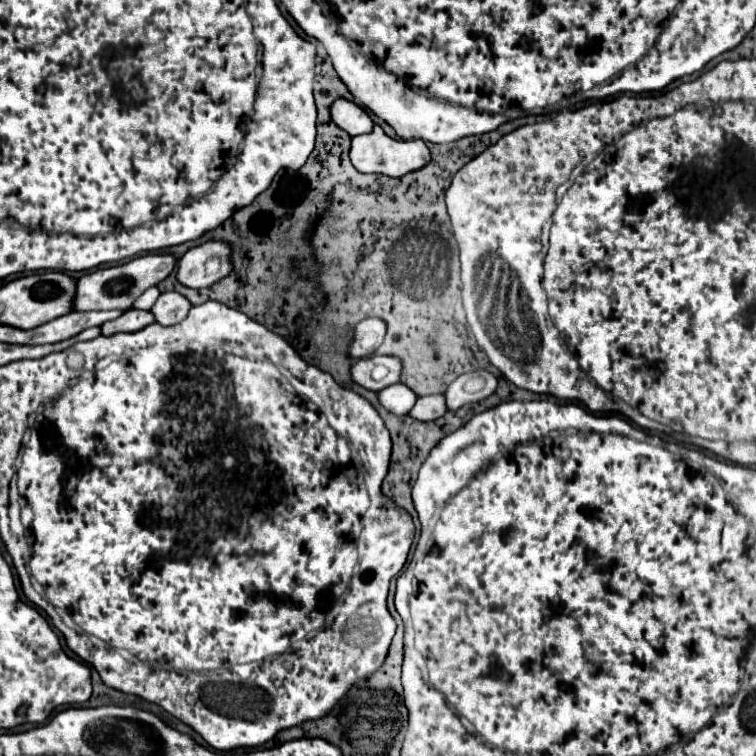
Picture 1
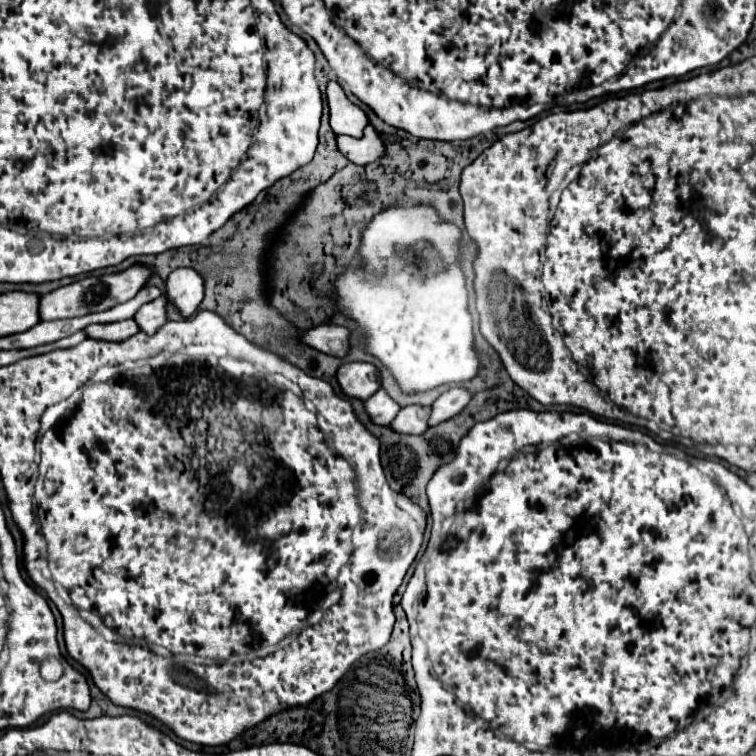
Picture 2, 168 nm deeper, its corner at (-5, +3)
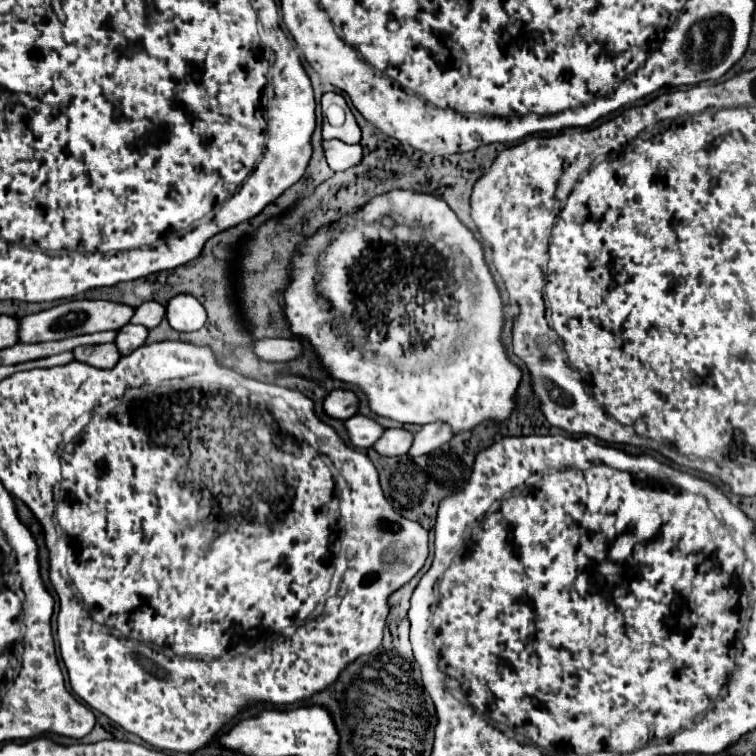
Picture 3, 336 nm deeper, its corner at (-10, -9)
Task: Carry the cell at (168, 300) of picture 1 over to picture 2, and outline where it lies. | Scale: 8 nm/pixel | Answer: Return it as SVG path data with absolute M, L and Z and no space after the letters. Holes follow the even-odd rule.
M162 294L158 300L152 300L150 304L144 304L134 320L138 322L140 330L146 332L146 334L154 334L158 332L158 328L162 328L166 322L168 322L168 314L166 314L166 306L168 306L168 300L166 296Z

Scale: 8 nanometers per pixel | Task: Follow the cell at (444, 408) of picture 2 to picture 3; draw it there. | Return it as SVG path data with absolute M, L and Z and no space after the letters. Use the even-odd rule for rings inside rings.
M433 422L433 424L427 424L423 426L415 438L413 438L413 444L409 448L409 456L423 456L423 454L429 454L433 452L435 448L443 446L445 442L449 442L453 438L451 434L451 428L443 422Z

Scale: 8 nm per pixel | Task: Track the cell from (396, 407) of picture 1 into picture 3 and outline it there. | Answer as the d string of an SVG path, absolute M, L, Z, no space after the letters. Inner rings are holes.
M353 416L349 420L345 420L345 430L349 436L349 444L355 448L369 448L373 446L379 436L383 434L383 428L367 416Z

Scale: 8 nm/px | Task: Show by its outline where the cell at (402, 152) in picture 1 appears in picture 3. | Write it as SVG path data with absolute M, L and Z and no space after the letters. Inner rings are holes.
M323 140L323 152L333 172L341 172L359 164L363 156L359 144L343 144L341 140Z

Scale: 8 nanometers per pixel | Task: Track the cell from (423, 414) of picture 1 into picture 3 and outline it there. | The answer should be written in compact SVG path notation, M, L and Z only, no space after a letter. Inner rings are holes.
M393 428L383 432L383 436L373 444L373 450L383 456L401 456L401 454L407 454L407 450L411 448L411 442L413 442L413 436L407 430Z

